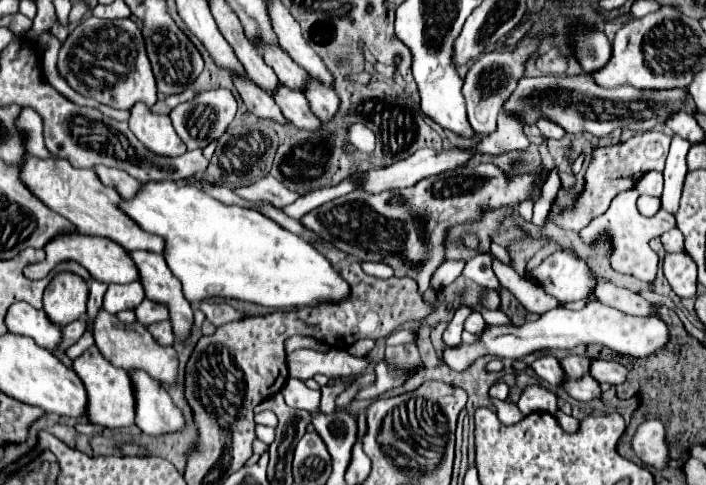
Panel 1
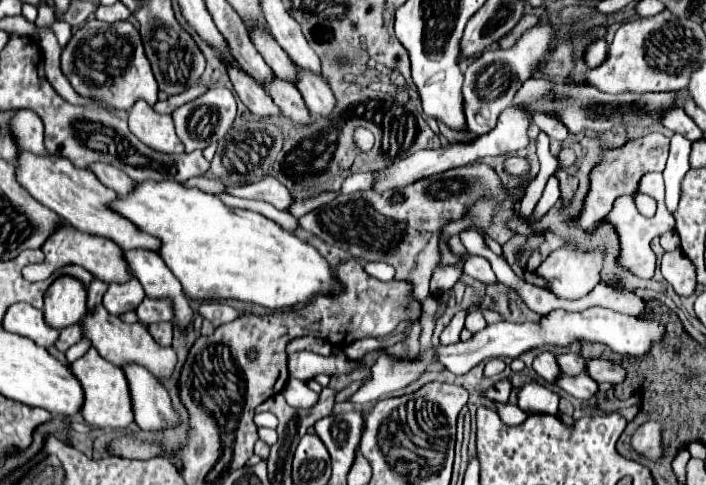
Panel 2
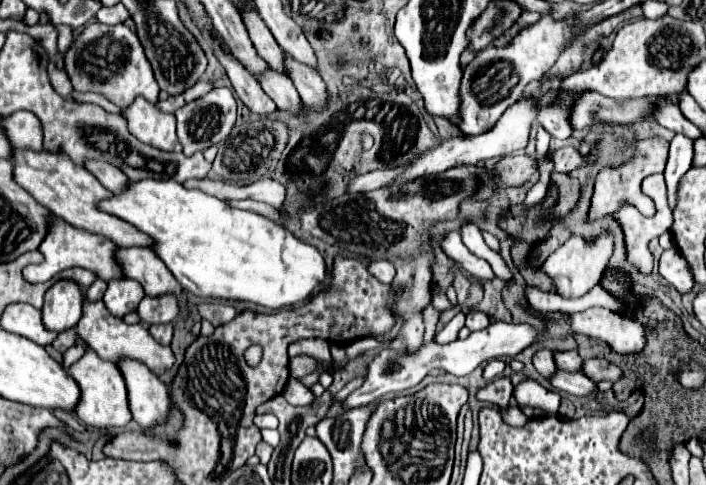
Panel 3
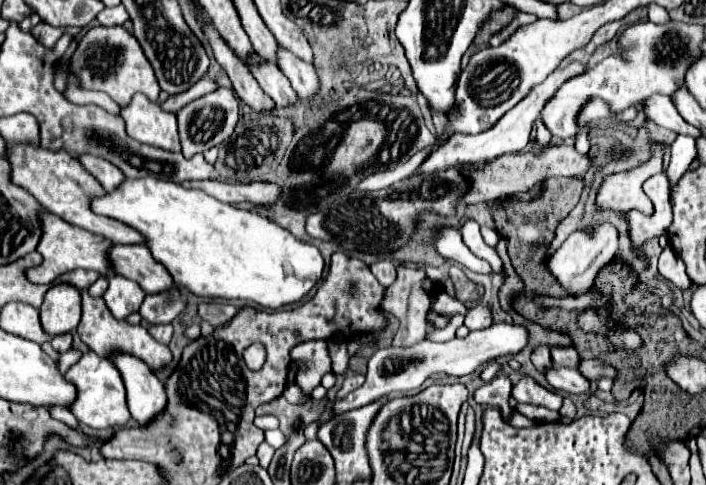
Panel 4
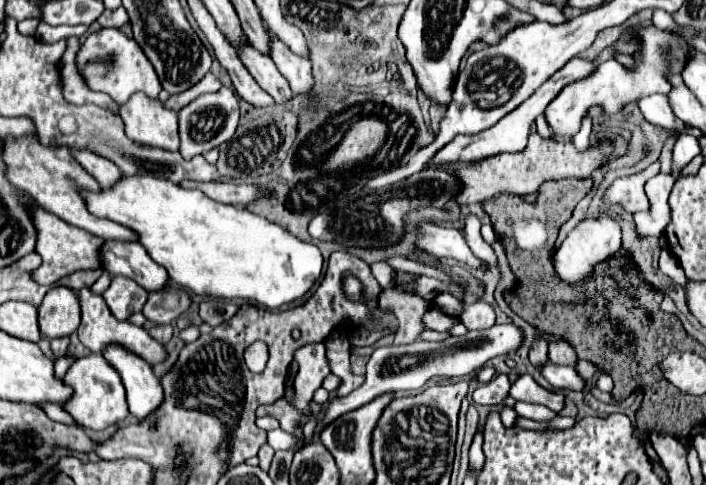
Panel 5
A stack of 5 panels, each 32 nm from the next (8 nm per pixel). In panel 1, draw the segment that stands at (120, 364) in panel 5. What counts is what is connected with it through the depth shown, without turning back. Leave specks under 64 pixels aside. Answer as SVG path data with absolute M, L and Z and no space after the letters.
M130 370L136 402L136 426L144 434L166 434L184 428L184 416L162 384L142 370Z

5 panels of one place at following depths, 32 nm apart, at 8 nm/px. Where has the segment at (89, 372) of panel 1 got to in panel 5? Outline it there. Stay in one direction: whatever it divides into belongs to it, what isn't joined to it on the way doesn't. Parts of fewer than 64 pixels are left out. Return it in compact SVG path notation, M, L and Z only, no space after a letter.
M88 354L84 358L78 358L68 368L64 382L66 382L66 386L70 386L74 390L74 394L70 396L70 402L62 404L62 410L68 412L78 426L90 428L90 430L104 430L112 424L122 422L128 416L128 404L126 404L126 394L124 394L120 376L102 358L102 354Z

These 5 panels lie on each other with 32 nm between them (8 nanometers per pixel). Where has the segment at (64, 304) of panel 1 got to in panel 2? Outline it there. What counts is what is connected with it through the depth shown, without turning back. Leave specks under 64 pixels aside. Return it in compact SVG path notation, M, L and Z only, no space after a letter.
M72 276L52 282L44 294L44 320L50 328L62 330L80 322L86 314L86 288Z

